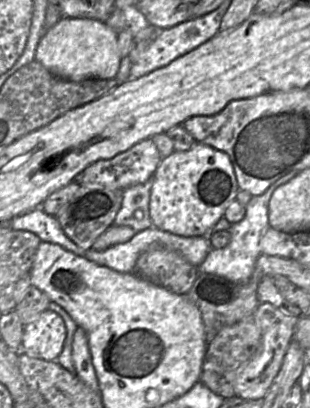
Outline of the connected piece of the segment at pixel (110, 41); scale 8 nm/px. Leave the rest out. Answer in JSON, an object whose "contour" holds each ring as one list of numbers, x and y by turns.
{"contour":[[62,17,43,33,36,48,35,60,54,75,69,81,77,82,92,78,113,79,119,71,121,62,117,31,104,21]]}

